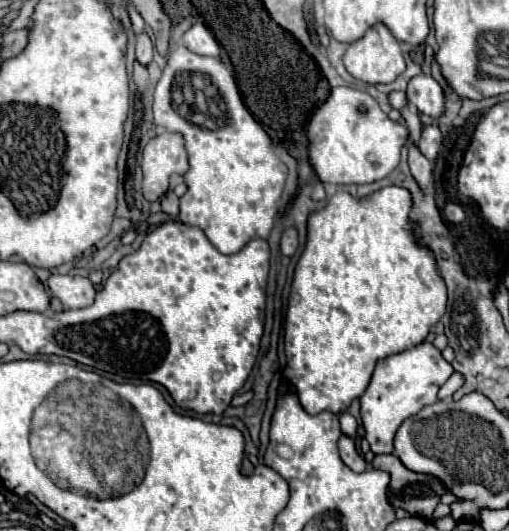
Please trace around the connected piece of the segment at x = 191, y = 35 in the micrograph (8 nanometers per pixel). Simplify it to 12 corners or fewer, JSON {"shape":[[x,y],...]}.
{"shape":[[199,20],[183,42],[195,54],[219,56],[221,46]]}

